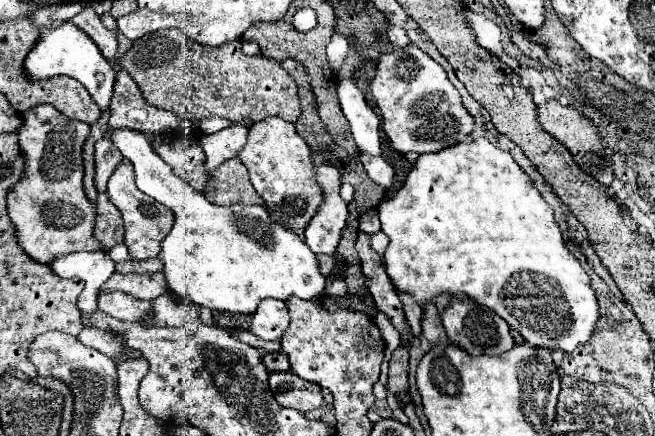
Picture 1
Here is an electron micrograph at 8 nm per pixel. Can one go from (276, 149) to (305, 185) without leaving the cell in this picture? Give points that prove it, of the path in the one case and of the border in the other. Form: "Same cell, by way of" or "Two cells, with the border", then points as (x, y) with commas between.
Same cell, by way of (288, 168)

